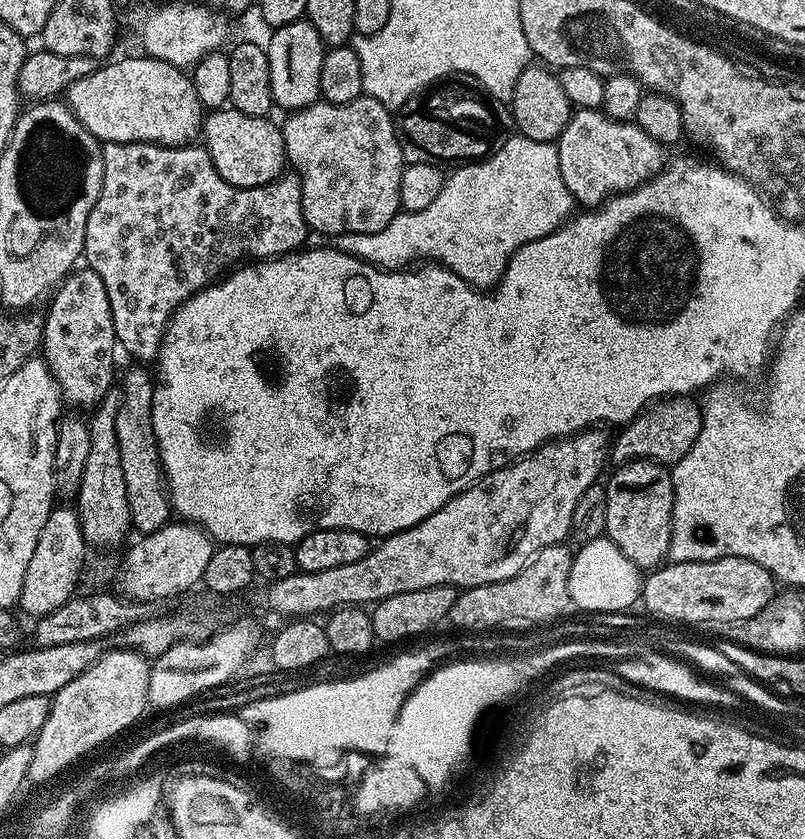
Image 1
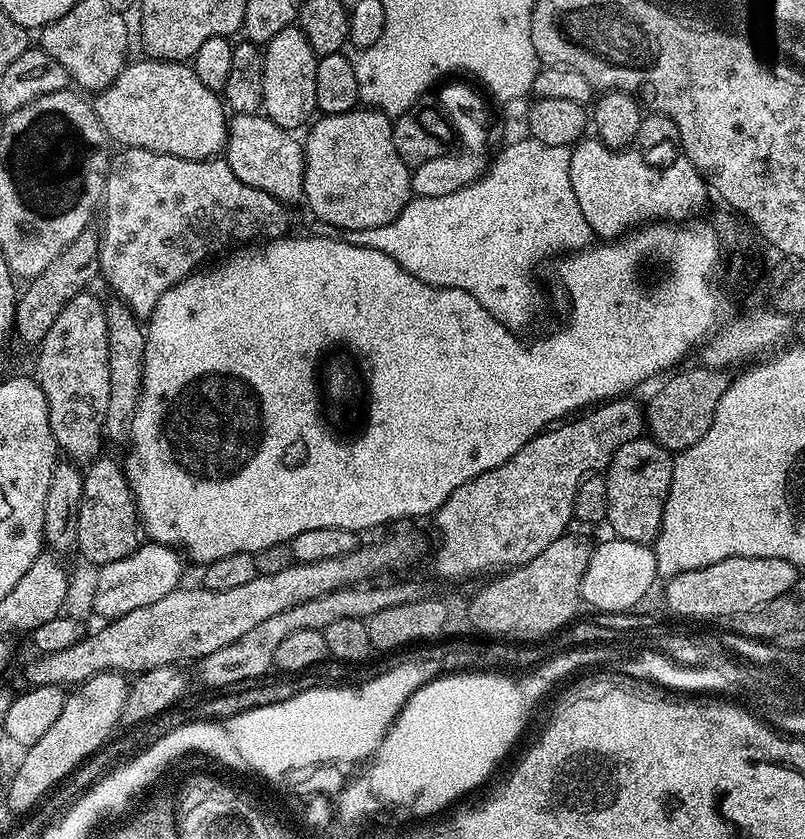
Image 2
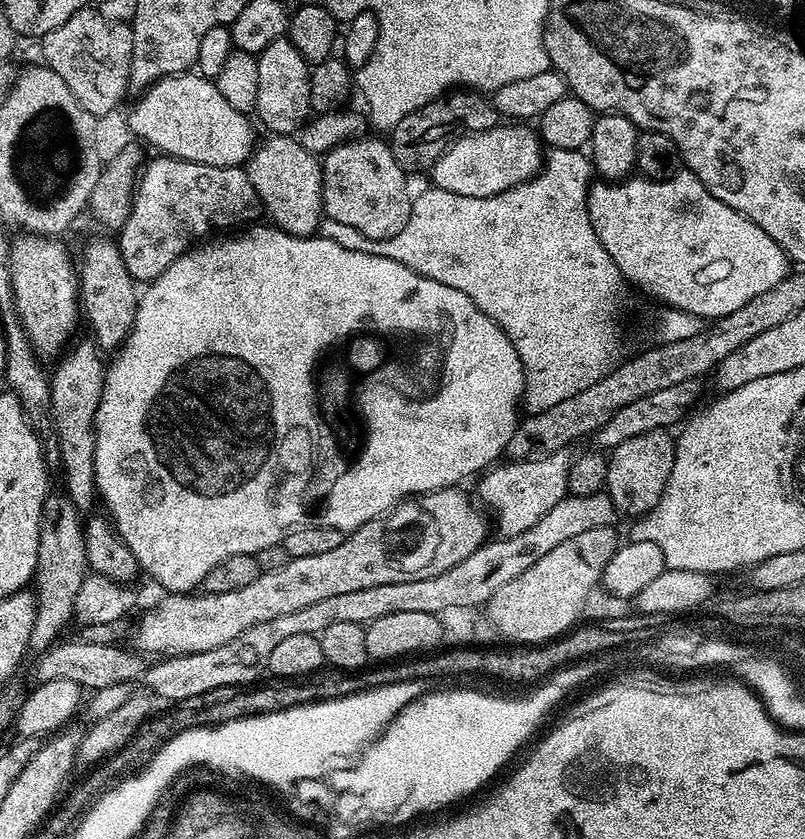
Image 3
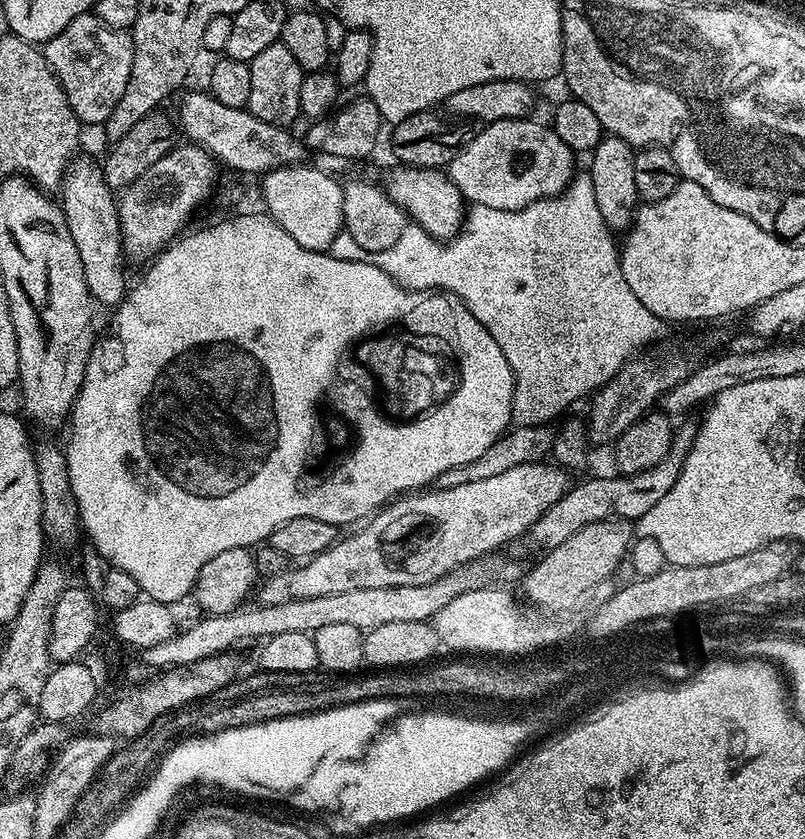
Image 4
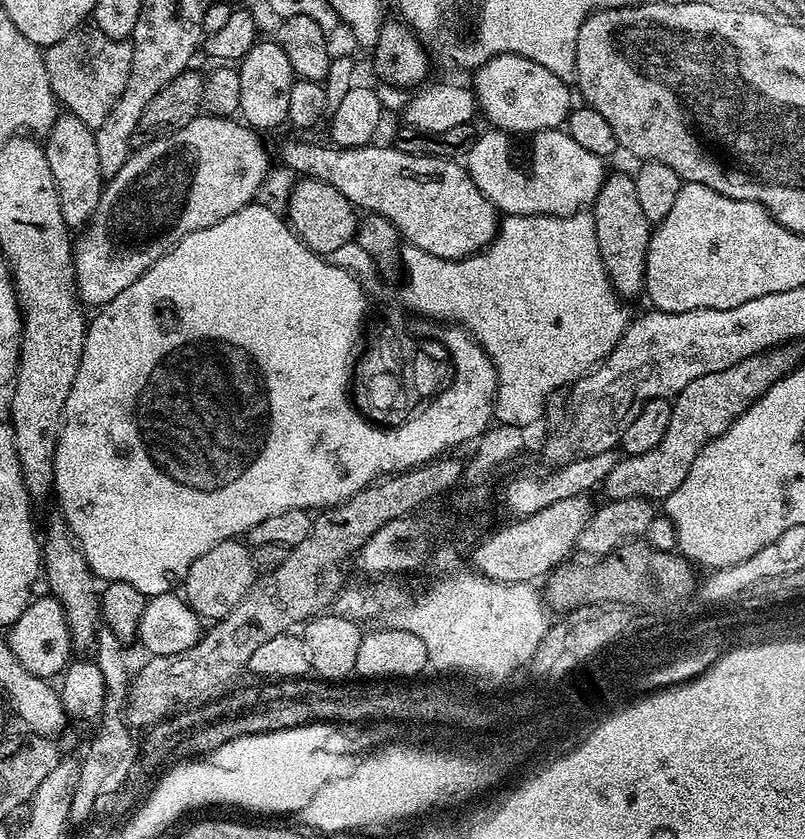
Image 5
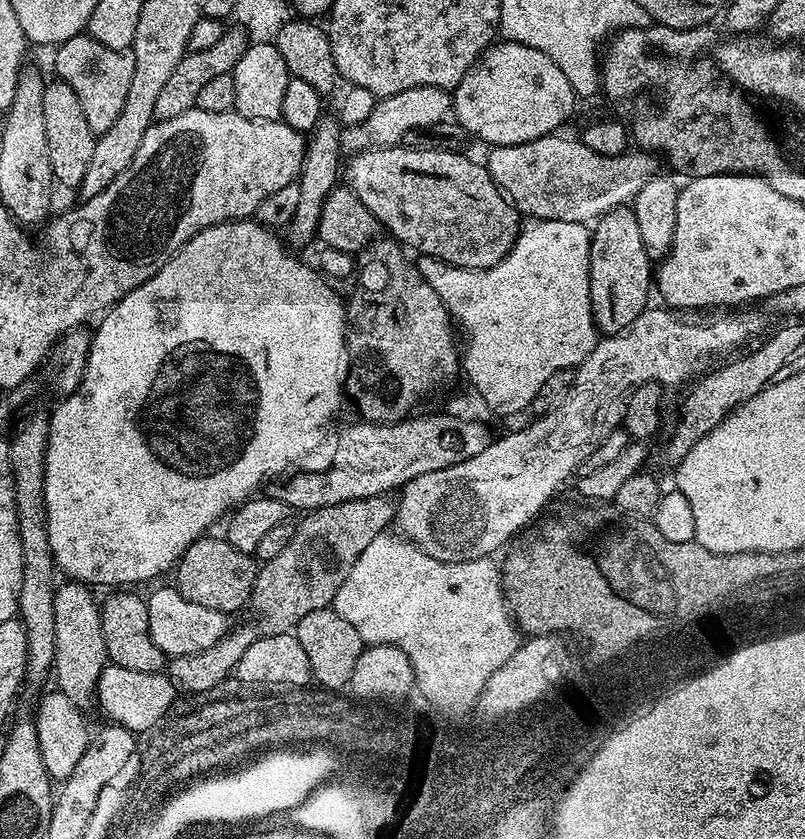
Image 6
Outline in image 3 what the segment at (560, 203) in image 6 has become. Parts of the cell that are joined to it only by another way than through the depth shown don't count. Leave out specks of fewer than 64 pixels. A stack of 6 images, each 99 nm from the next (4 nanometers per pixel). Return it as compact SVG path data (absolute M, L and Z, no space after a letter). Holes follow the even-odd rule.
M504 122L485 132L461 136L447 148L442 158L438 158L438 162L434 162L430 170L431 183L442 190L450 190L450 194L490 198L532 179L544 163L546 148L539 135L528 128L531 127Z

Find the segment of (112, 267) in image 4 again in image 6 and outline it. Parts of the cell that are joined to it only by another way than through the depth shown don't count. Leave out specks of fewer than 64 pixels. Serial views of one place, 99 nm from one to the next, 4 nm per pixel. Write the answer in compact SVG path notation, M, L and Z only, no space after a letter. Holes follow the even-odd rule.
M52 78L44 85L42 94L42 114L46 121L46 150L50 150L50 170L53 181L57 185L65 184L72 190L79 189L82 174L90 162L90 154L94 154L96 136L86 123L86 114L82 114L82 102L78 102L78 94L64 80Z

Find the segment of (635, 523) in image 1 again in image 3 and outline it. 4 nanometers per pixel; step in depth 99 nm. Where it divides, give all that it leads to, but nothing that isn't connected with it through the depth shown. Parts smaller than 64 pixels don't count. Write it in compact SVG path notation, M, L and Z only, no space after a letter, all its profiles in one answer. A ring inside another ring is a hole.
M663 428L634 434L634 438L626 438L626 442L611 449L604 487L623 515L625 512L631 518L643 518L651 508L658 506L658 498L670 478L670 470L674 470L675 453L673 433Z

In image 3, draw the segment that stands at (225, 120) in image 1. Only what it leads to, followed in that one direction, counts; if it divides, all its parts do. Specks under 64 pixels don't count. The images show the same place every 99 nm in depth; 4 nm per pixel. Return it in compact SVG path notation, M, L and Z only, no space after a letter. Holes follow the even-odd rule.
M268 134L252 149L246 171L250 186L258 194L263 211L272 215L271 223L292 236L310 236L320 227L324 216L322 182L324 169L318 156L306 150L291 135Z

